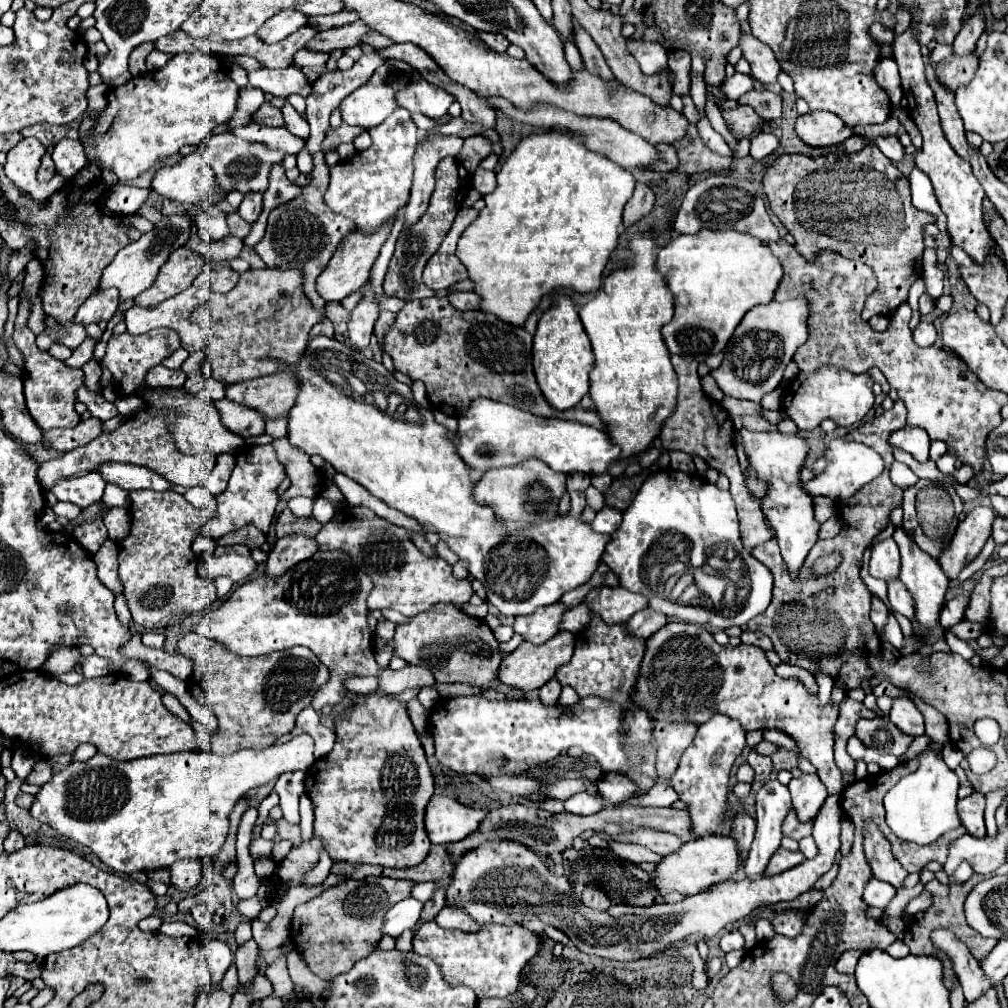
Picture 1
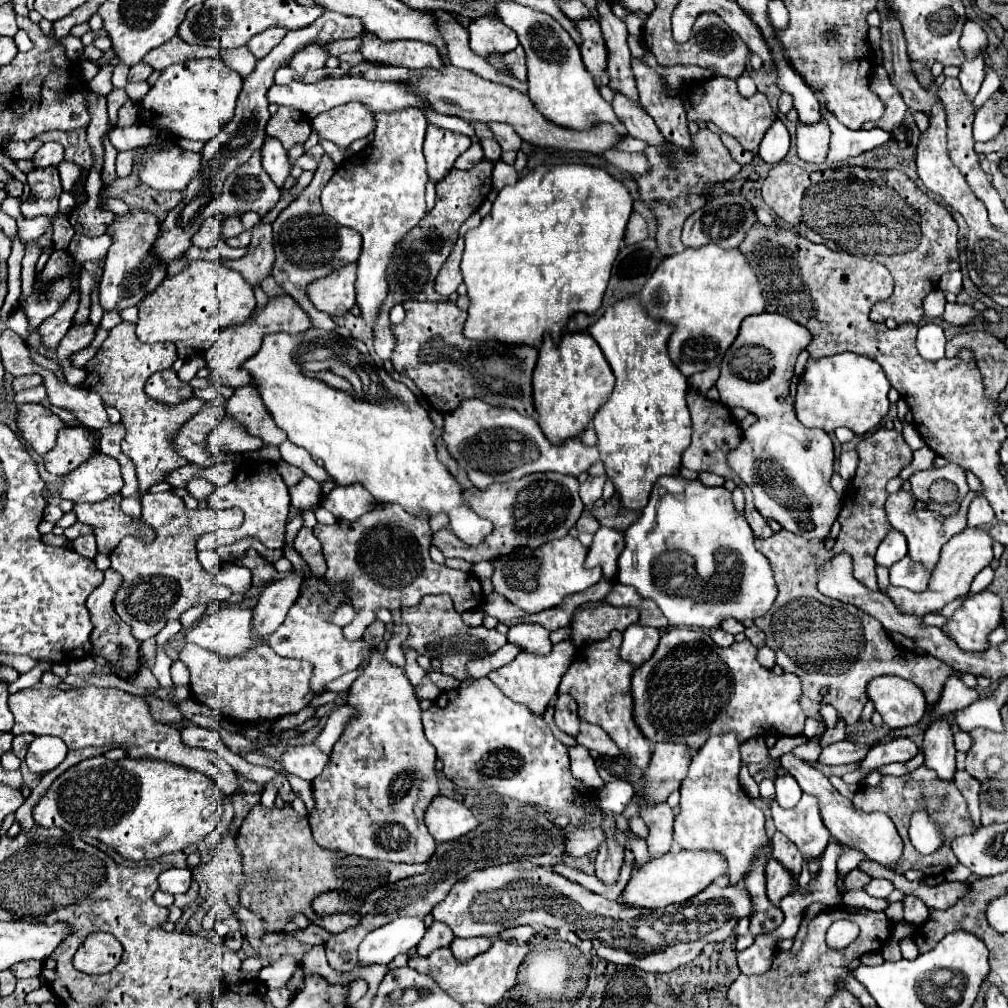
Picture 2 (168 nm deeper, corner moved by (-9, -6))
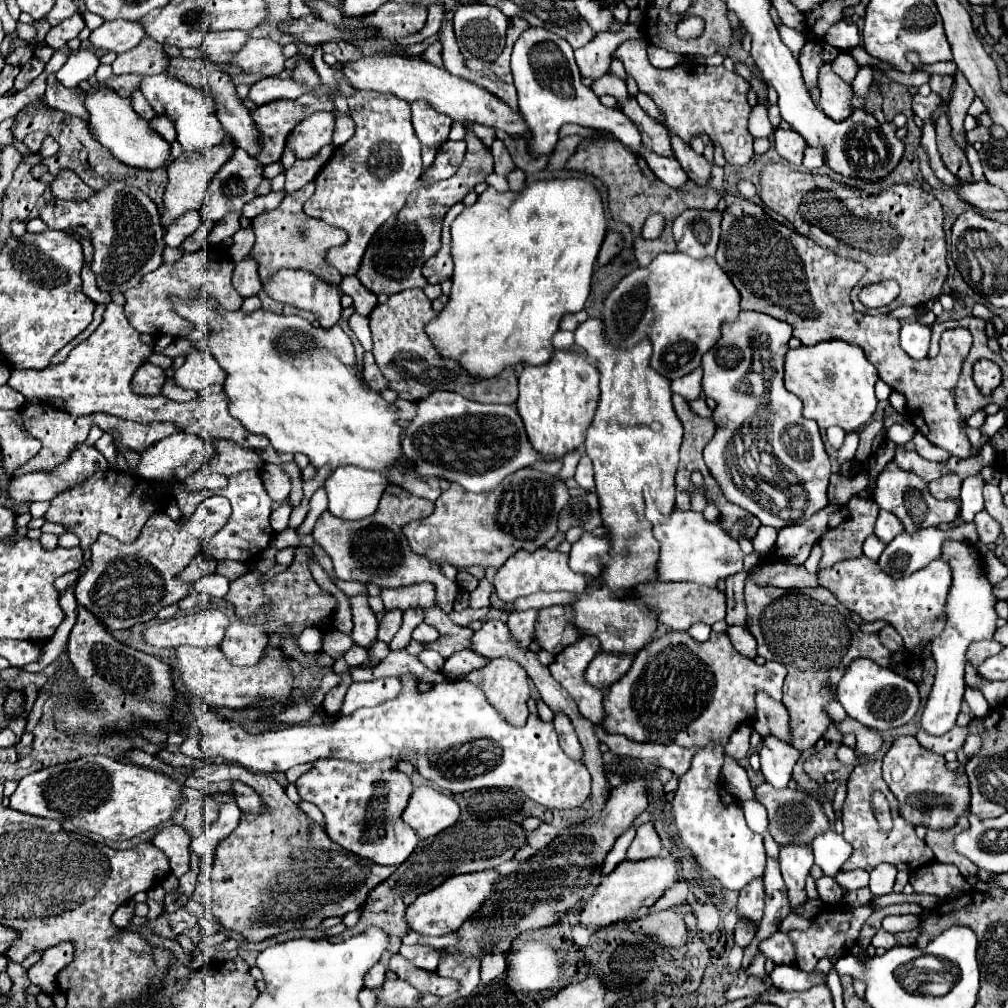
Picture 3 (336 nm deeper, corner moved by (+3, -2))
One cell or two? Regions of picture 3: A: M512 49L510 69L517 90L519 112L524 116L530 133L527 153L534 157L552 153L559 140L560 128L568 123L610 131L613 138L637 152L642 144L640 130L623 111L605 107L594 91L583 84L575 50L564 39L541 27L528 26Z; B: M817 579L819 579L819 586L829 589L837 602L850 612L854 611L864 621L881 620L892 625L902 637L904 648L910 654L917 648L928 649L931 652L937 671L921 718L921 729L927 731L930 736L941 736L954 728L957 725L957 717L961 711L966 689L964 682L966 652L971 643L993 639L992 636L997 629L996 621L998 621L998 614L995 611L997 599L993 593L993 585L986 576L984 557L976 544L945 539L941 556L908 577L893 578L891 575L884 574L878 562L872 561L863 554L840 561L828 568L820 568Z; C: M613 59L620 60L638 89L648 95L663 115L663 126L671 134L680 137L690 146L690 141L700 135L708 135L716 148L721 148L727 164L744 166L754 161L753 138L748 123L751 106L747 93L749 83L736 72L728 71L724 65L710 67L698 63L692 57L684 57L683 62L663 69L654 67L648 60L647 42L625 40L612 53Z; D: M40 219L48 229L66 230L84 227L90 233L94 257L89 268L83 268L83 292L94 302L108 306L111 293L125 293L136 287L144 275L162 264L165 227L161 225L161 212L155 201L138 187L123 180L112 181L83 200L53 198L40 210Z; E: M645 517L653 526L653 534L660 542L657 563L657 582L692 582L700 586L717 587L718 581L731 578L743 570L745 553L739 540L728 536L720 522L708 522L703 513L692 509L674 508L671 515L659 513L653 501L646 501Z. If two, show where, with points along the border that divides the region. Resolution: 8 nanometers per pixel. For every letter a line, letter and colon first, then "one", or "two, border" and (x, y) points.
A: one
B: two, border (940, 557), (951, 569), (951, 583), (944, 607), (944, 627), (931, 641), (929, 648)
C: one
D: two, border (90, 268), (95, 276), (97, 285), (102, 290), (110, 293)
E: one

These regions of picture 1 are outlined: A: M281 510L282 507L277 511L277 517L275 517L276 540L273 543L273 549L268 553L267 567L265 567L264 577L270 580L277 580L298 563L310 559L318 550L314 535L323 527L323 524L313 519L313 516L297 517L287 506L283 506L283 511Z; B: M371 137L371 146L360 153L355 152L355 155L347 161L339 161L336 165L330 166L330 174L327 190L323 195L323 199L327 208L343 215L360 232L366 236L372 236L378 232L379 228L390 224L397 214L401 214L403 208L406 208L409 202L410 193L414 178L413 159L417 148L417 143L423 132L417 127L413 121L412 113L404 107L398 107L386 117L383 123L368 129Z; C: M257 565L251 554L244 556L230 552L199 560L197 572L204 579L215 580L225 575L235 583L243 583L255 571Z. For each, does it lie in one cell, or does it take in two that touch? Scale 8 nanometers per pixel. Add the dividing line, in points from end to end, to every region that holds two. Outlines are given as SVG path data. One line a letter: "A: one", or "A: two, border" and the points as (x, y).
A: two, border (313, 536), (293, 533), (276, 538)
B: one
C: one

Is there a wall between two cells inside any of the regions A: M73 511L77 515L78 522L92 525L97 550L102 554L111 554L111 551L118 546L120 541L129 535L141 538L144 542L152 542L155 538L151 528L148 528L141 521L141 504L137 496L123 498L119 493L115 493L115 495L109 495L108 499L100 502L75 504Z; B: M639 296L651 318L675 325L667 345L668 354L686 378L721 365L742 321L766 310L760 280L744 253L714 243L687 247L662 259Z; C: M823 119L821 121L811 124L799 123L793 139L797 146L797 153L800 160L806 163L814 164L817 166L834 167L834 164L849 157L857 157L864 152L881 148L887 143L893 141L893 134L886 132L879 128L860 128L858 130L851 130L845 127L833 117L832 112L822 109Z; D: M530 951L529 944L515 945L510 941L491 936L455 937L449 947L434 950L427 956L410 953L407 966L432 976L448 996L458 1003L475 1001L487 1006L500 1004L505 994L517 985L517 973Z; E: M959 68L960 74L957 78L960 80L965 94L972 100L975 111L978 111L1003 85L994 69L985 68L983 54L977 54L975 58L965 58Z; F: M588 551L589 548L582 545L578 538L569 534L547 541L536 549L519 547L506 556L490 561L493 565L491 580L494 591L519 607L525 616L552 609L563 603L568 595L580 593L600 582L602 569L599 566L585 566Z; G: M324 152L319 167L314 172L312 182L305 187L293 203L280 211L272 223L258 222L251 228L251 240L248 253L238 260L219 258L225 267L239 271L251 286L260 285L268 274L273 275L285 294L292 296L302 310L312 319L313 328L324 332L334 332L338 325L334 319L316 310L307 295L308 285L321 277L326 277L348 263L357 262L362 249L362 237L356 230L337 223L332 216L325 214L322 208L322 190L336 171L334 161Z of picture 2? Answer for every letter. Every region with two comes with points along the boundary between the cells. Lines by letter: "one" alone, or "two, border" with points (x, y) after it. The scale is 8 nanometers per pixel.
A: two, border (122, 497), (120, 509), (125, 514), (140, 520)
B: one
C: two, border (823, 118), (827, 122), (830, 131), (825, 164)
D: two, border (493, 937), (491, 944), (485, 950), (465, 959), (458, 959), (449, 947)
E: two, border (987, 69), (980, 85), (972, 100)
F: one
G: two, border (272, 225), (274, 260), (271, 273)

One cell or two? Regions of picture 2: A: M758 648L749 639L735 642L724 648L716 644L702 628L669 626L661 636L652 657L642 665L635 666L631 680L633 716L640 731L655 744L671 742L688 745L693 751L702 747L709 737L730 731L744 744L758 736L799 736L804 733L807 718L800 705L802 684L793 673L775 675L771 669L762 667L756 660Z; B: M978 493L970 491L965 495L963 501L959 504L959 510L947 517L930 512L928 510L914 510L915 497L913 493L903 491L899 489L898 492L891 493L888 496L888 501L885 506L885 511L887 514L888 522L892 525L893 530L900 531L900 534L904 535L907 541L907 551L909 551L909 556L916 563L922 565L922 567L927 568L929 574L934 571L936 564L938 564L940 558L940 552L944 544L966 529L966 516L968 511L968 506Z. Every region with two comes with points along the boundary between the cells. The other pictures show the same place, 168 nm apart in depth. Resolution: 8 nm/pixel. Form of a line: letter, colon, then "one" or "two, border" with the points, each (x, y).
A: one
B: one

